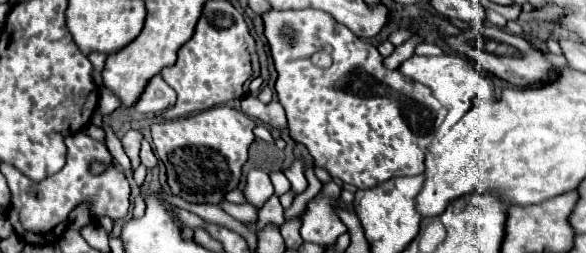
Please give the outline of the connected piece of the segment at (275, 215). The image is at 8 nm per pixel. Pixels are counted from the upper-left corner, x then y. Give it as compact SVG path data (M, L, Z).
M271 195L265 205L259 209L257 213L257 223L255 223L255 229L263 229L267 223L275 223L277 227L281 227L281 223L285 221L283 217L283 207L279 203L279 197L277 195Z

